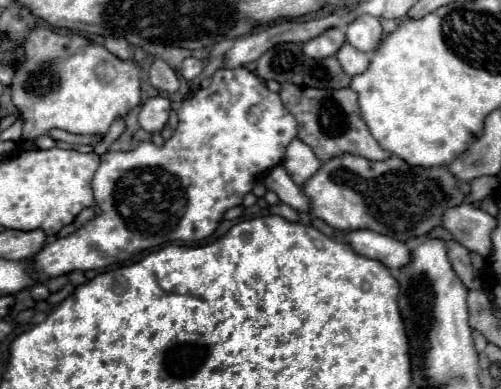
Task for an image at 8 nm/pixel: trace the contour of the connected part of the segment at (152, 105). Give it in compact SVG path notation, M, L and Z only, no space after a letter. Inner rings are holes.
M152 97L148 99L146 105L142 105L140 115L138 115L138 123L144 131L148 133L162 133L164 127L168 125L168 117L170 117L170 99L168 97Z

